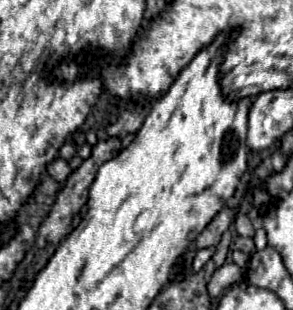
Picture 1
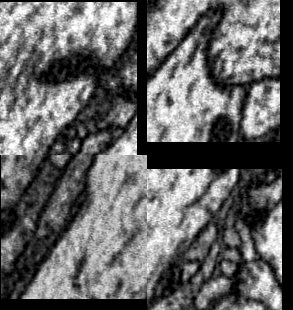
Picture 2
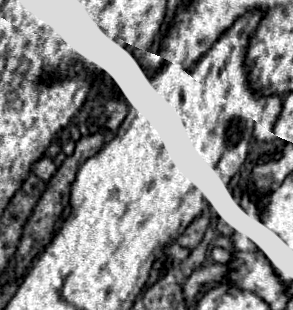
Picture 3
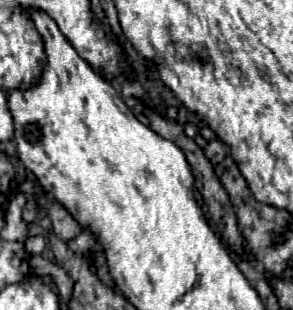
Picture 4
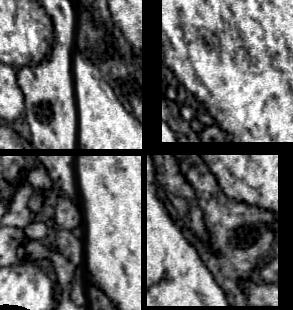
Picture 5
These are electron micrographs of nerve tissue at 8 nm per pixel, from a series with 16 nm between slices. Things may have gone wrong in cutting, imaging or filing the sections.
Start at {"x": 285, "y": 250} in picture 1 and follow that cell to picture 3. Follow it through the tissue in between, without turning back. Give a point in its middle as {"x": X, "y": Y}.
{"x": 292, "y": 221}

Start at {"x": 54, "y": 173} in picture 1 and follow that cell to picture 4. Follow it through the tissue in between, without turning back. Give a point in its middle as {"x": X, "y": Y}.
{"x": 216, "y": 151}

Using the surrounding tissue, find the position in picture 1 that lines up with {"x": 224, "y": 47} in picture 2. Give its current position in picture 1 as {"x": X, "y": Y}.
{"x": 240, "y": 61}

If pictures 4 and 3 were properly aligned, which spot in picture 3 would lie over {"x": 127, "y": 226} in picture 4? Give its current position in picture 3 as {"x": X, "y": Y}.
{"x": 135, "y": 238}

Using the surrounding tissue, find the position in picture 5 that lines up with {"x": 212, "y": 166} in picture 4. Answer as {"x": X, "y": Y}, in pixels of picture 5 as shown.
{"x": 177, "y": 161}

